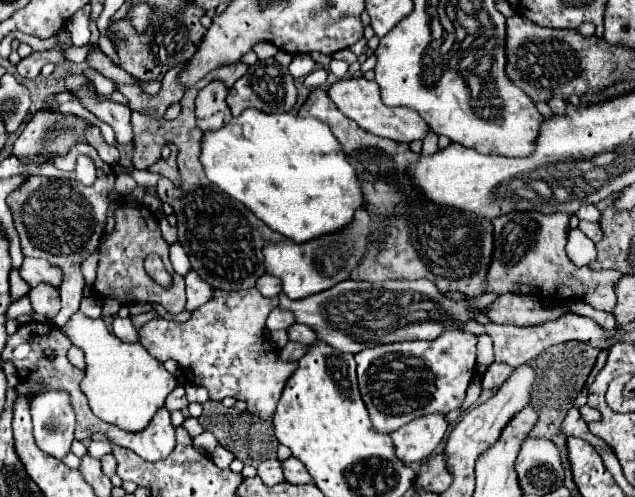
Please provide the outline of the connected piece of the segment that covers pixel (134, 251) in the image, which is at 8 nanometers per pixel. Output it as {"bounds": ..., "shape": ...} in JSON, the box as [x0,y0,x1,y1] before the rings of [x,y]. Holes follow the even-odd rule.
{"bounds":[94,205,186,313],"shape":[[[120,205],[116,209],[116,227],[112,235],[102,243],[100,247],[100,261],[98,261],[98,277],[94,283],[94,289],[100,297],[114,297],[122,301],[124,305],[150,301],[160,303],[168,313],[180,313],[186,305],[186,293],[184,293],[184,279],[174,273],[170,259],[168,259],[168,245],[160,235],[158,221],[150,209],[144,205]],[[148,253],[158,253],[164,261],[166,271],[174,277],[172,285],[160,287],[150,279],[150,275],[144,271],[144,259]]]}

